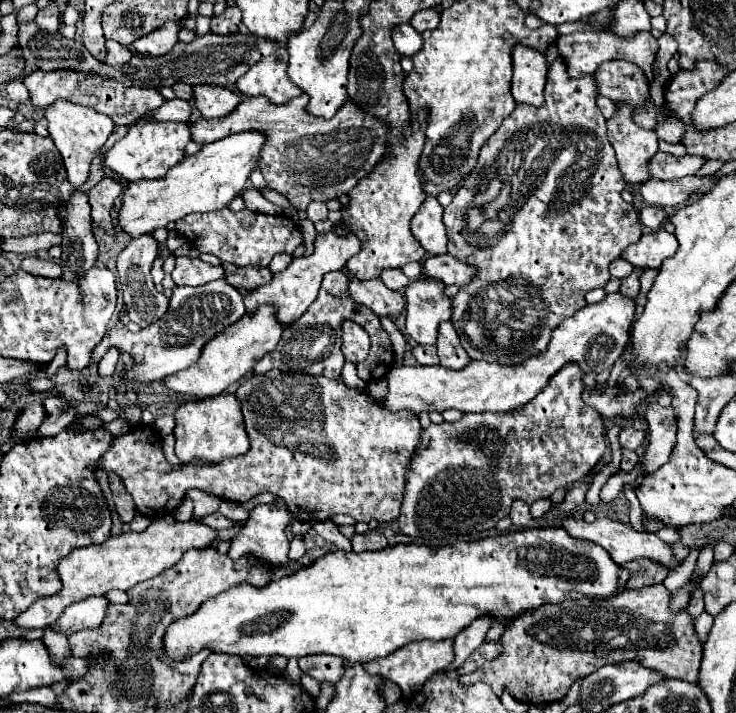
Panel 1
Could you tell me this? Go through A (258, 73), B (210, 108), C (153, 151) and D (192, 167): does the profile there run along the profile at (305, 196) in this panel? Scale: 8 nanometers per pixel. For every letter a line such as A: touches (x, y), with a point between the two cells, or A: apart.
A: touches (270, 101)
B: touches (224, 115)
C: touches (189, 131)
D: touches (243, 132)

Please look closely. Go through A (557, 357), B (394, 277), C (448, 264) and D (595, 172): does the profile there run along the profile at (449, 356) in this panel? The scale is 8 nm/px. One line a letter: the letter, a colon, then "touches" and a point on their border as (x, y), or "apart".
A: touches (453, 368)
B: apart
C: apart
D: touches (460, 341)

